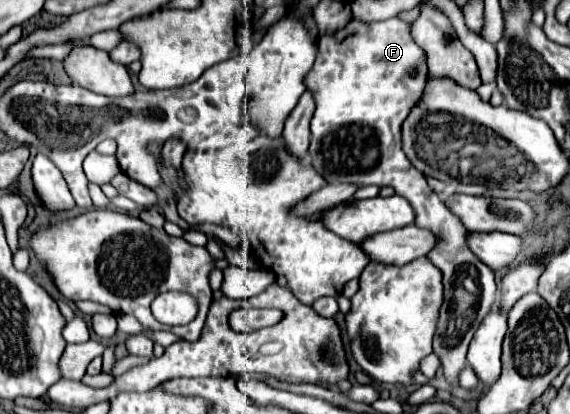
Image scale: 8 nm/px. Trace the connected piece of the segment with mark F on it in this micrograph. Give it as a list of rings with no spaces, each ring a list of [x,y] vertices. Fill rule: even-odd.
[[[352,18],[342,30],[326,36],[318,36],[318,50],[316,50],[316,62],[306,76],[306,90],[314,90],[314,118],[312,118],[312,136],[310,136],[310,156],[312,166],[326,178],[328,184],[358,184],[358,186],[392,186],[398,196],[406,198],[410,206],[414,208],[414,224],[422,226],[426,230],[434,230],[438,234],[438,246],[426,254],[438,270],[442,270],[442,284],[444,284],[444,302],[440,306],[438,314],[438,330],[434,332],[434,354],[442,362],[444,378],[450,386],[458,384],[458,374],[462,368],[466,368],[466,352],[468,344],[486,318],[486,314],[492,310],[494,304],[494,272],[480,262],[466,246],[466,228],[462,226],[460,218],[454,216],[440,196],[426,184],[426,178],[422,172],[418,172],[400,146],[400,126],[402,120],[408,116],[412,106],[422,98],[422,90],[428,78],[428,66],[426,66],[426,54],[422,48],[416,46],[416,42],[410,36],[410,26],[400,18],[390,18],[382,22],[358,22]]]

